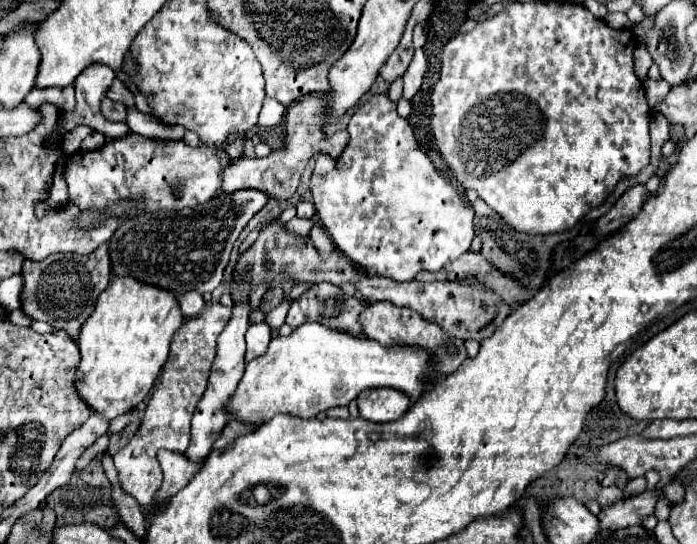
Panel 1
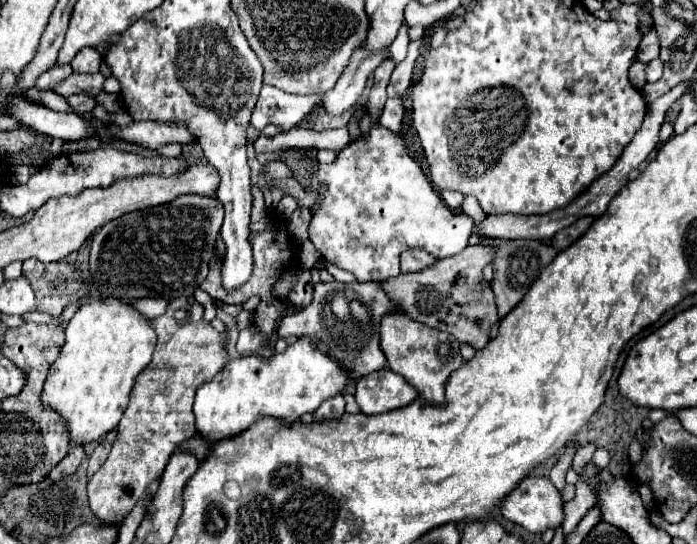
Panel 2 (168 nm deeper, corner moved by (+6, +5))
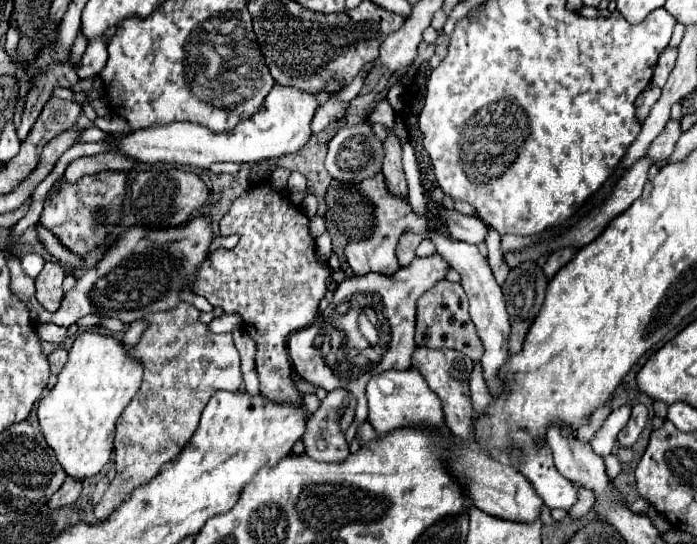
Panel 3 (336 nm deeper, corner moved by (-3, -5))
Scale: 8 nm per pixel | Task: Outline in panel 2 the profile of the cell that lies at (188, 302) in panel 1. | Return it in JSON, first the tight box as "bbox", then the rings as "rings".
{"bbox":[135,299,169,319],"rings":[[[141,299],[141,301],[135,301],[135,309],[147,319],[155,319],[165,313],[167,303],[169,301],[165,301],[165,299]]]}

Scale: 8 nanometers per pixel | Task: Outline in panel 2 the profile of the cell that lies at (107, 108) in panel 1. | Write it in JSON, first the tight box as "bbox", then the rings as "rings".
{"bbox":[67,95,95,115],"rings":[[[71,95],[67,97],[67,103],[73,107],[77,115],[83,115],[85,111],[93,111],[95,107],[95,99],[91,95]]]}

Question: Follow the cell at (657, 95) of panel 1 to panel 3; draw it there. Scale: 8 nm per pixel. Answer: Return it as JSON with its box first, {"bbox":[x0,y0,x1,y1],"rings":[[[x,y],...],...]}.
{"bbox":[652,47,676,87],"rings":[[[666,47],[666,49],[662,51],[662,55],[658,57],[652,83],[658,85],[658,87],[664,87],[664,85],[666,85],[666,79],[670,77],[670,71],[674,69],[674,63],[676,63],[676,49]]]}

